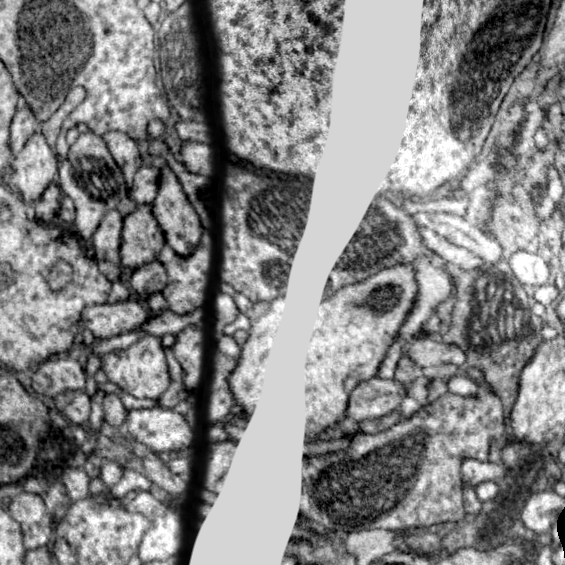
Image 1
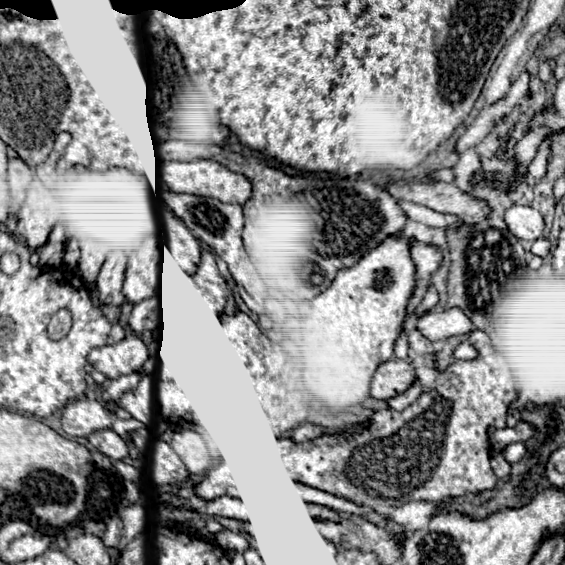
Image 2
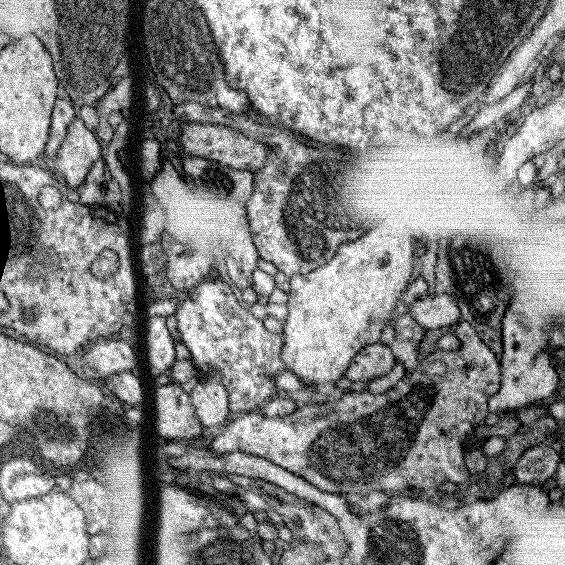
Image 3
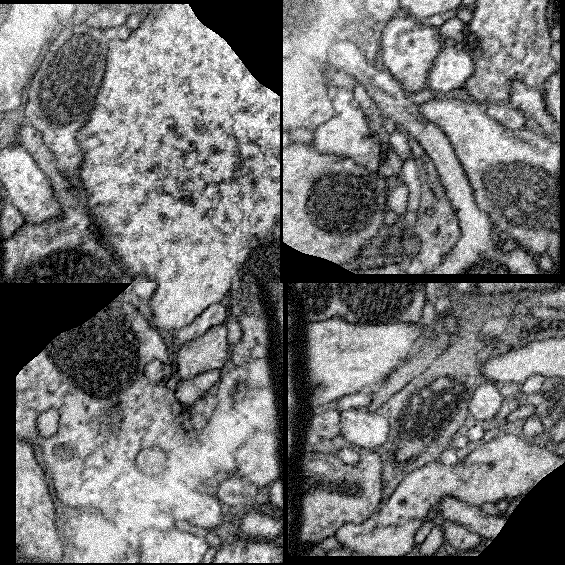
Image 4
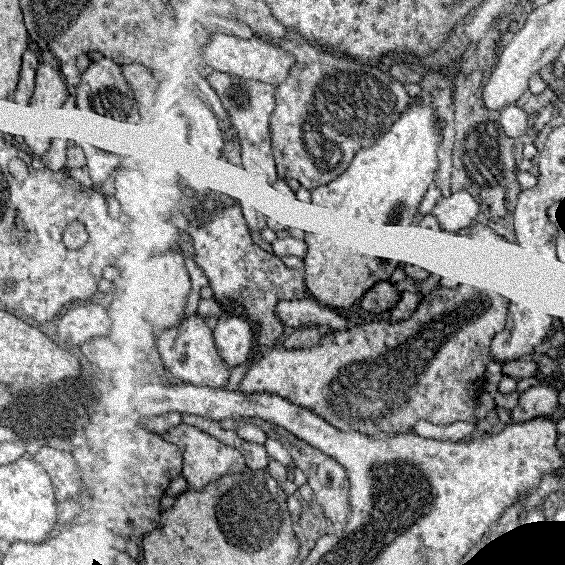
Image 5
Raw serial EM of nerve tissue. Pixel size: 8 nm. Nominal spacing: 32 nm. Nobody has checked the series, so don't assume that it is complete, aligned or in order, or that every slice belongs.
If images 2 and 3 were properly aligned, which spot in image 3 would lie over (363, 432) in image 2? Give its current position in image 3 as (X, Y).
(332, 415)

